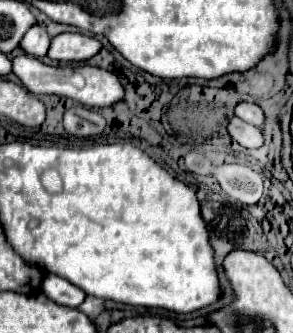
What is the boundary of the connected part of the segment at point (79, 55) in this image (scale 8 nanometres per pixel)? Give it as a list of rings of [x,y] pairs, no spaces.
[[[66,32],[52,40],[48,58],[56,62],[84,62],[96,56],[100,50],[102,50],[102,44],[94,36]]]

